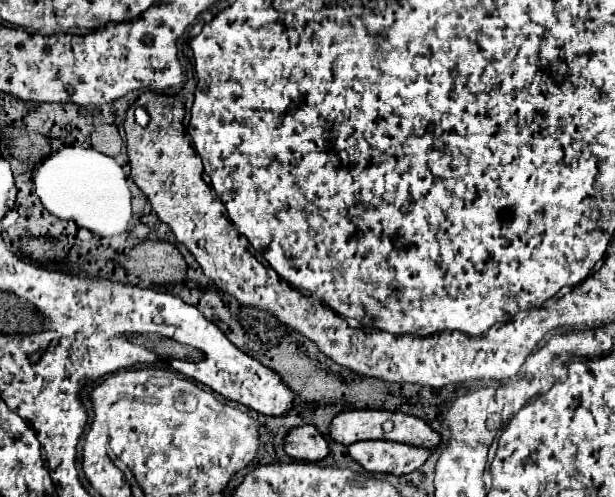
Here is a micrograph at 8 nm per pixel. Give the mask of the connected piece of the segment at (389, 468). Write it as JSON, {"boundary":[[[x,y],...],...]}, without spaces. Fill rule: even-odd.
{"boundary":[[[388,440],[358,441],[348,446],[350,456],[372,474],[410,474],[420,468],[432,450]]]}

